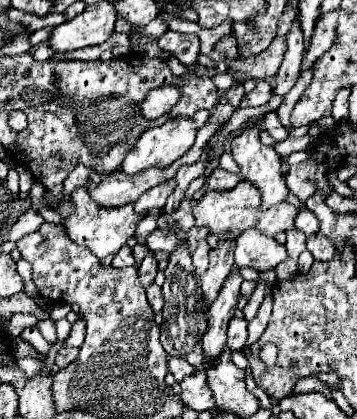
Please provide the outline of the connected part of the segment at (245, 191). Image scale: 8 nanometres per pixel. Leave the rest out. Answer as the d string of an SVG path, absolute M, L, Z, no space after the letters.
M241 181L231 191L207 191L205 197L193 207L195 225L197 227L207 225L215 237L223 237L227 233L239 235L245 229L259 229L259 231L265 231L269 237L275 237L281 231L295 229L297 213L299 213L299 209L287 201L273 205L269 209L263 209L261 207L261 193L249 181Z

